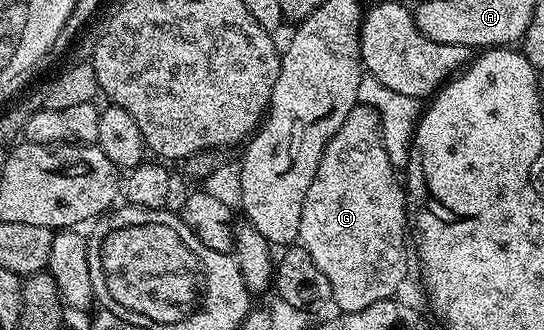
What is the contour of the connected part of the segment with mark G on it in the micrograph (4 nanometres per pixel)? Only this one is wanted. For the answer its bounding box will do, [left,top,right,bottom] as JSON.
[298,105,408,313]

